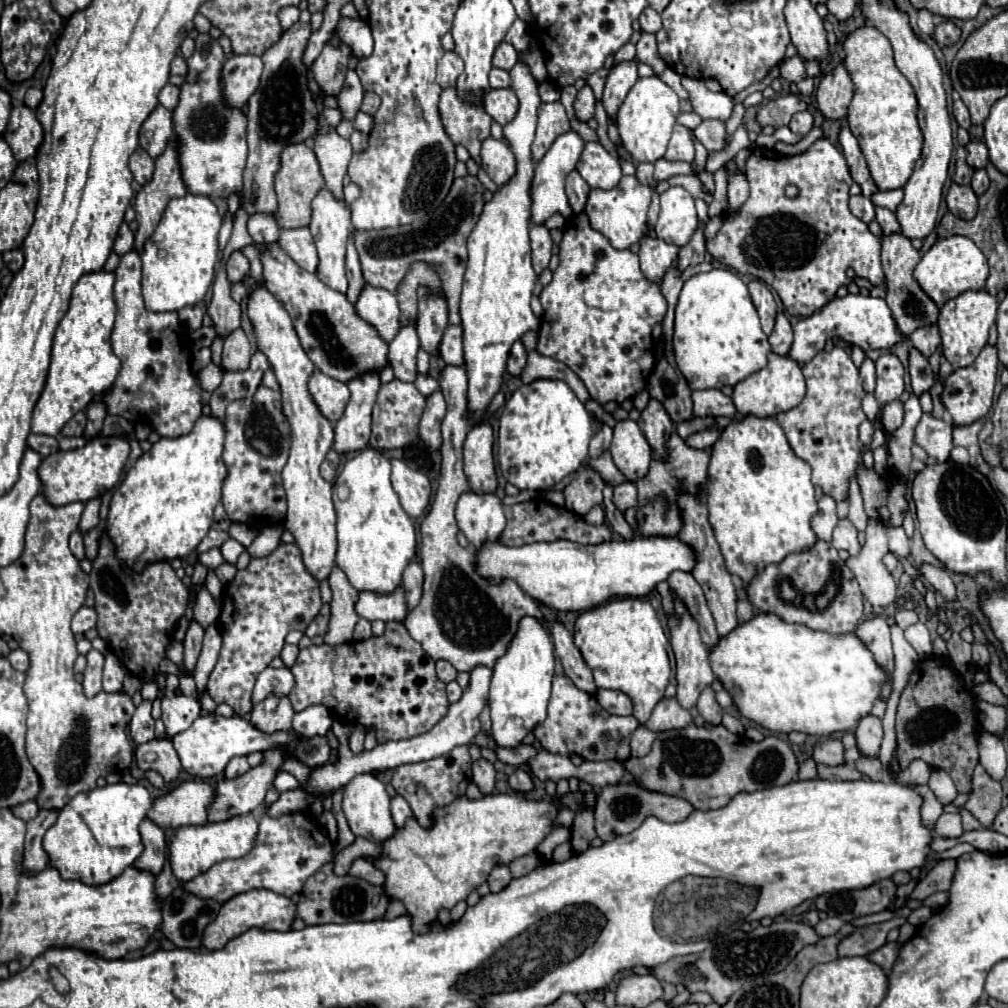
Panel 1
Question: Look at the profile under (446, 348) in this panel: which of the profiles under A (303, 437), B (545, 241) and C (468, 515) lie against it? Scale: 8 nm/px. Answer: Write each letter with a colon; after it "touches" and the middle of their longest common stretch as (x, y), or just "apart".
A: apart
B: apart
C: apart

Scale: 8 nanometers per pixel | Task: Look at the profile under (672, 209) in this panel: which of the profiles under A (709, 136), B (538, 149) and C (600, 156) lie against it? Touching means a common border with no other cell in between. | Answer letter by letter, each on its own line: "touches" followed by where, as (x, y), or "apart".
A: apart
B: apart
C: apart

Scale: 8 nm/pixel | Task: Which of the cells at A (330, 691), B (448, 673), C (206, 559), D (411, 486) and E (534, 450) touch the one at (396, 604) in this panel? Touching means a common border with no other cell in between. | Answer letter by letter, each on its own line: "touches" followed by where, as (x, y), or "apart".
A: touches (395, 620)
B: apart
C: apart
D: apart
E: apart

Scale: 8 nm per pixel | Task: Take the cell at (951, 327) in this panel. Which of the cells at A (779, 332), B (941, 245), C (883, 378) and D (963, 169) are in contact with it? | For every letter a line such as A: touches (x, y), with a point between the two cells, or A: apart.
A: apart
B: touches (960, 294)
C: apart
D: apart

